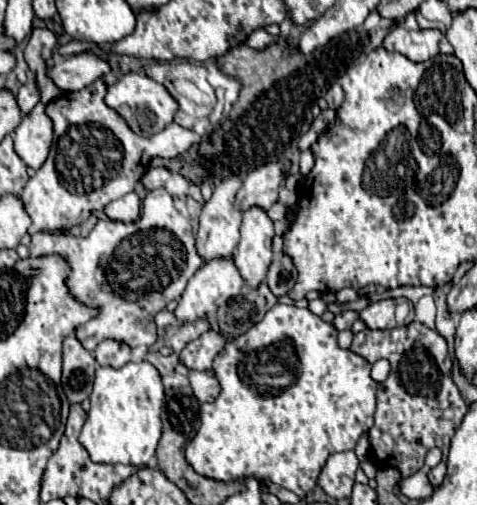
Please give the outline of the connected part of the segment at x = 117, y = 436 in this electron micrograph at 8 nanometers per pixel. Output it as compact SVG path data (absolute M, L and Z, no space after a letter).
M149 362L125 364L123 368L99 368L91 394L91 410L83 424L79 442L99 464L131 464L145 468L155 456L161 438L163 384Z

